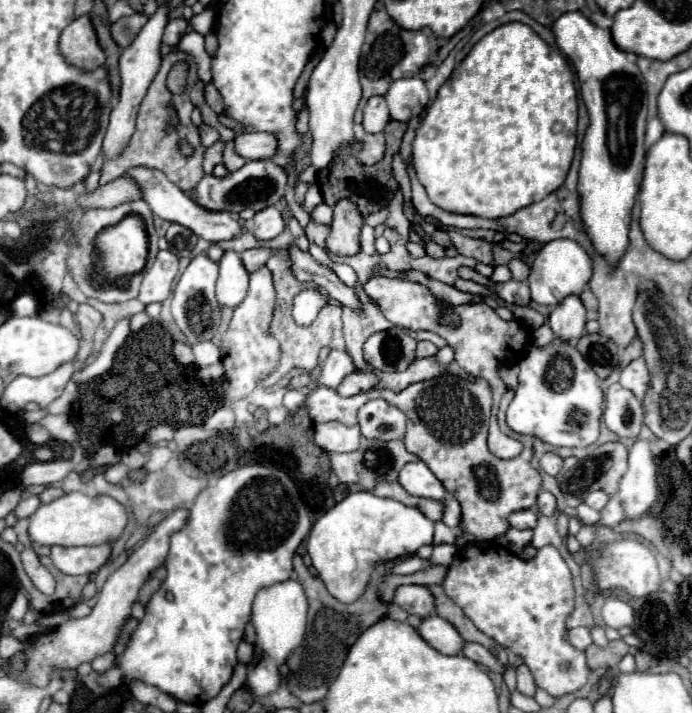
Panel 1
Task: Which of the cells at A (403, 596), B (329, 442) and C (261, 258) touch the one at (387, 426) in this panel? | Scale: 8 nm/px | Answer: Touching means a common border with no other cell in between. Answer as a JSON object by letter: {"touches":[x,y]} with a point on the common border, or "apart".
{"A":"apart","B":{"touches":[359,429]},"C":"apart"}

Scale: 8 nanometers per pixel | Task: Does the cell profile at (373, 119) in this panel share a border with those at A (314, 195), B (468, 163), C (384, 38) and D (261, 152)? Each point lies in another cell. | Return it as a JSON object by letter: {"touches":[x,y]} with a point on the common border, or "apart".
{"A":"apart","B":"apart","C":{"touches":[366,103]},"D":"apart"}

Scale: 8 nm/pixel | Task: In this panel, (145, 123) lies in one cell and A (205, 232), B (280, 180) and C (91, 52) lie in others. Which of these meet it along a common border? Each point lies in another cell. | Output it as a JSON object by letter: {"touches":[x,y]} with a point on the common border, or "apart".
{"A":{"touches":[162,172]},"B":{"touches":[198,183]},"C":"apart"}

